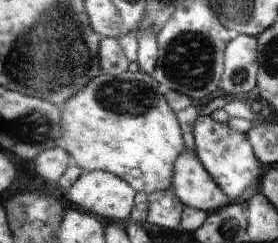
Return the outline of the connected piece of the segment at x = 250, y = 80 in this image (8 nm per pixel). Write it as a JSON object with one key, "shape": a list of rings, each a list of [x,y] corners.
{"shape":[[[238,34],[226,46],[222,89],[227,94],[248,93],[257,87],[259,44],[254,36]]]}

